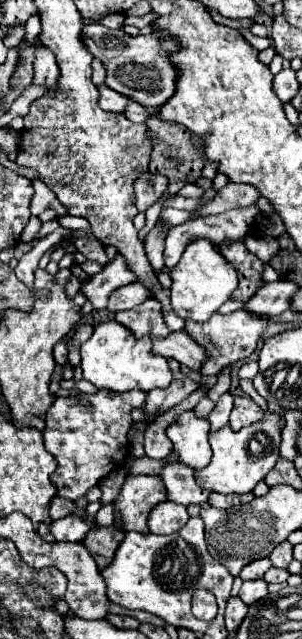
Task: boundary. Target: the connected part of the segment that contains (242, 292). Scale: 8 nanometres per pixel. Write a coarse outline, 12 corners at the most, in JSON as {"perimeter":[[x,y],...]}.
{"perimeter":[[243,243],[219,251],[237,269],[231,299],[247,303],[265,283],[263,261]]}

